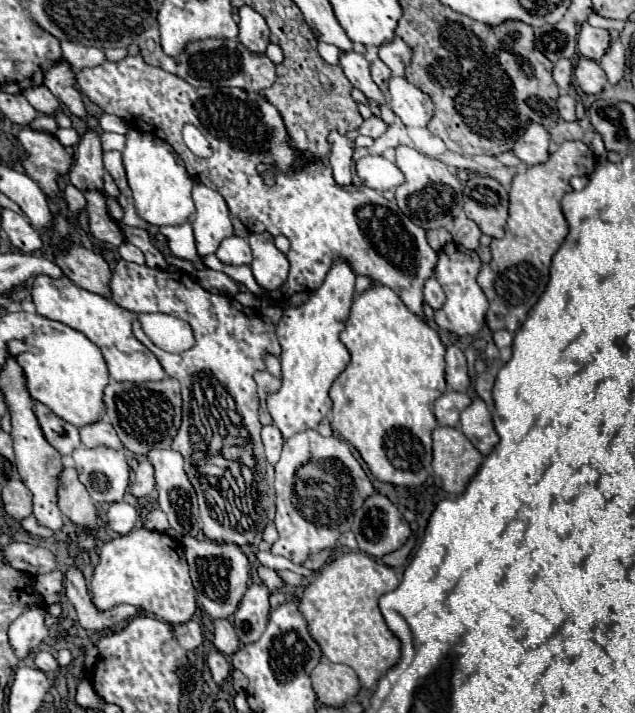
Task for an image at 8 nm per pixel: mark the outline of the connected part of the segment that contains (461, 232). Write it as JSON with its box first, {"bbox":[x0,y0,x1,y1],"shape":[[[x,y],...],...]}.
{"bbox":[452,214,482,250],"shape":[[[464,214],[456,216],[454,228],[452,228],[452,238],[456,244],[462,244],[470,250],[476,250],[480,246],[480,236],[482,236],[480,228],[470,218],[466,218]]]}

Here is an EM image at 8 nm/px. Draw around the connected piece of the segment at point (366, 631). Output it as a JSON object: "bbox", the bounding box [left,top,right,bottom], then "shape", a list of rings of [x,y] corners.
{"bbox":[298,552,400,688],"shape":[[[344,552],[320,568],[320,572],[304,588],[304,592],[298,600],[298,610],[306,618],[310,636],[314,636],[314,642],[318,642],[318,646],[322,650],[322,658],[350,666],[356,672],[356,676],[364,688],[372,688],[380,680],[380,676],[384,672],[388,672],[400,658],[400,642],[388,630],[388,626],[378,610],[378,598],[382,594],[394,590],[398,584],[400,584],[400,580],[396,578],[394,570],[390,566],[386,566],[384,562],[372,558],[364,552]]]}

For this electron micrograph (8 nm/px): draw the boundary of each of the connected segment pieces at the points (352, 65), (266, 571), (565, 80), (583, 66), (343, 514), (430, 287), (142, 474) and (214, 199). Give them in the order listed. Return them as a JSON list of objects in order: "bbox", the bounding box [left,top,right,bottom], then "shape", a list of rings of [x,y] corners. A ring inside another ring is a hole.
[{"bbox":[340,52,388,106],"shape":[[[342,52],[340,66],[342,66],[346,78],[352,82],[352,86],[362,90],[366,94],[366,98],[374,100],[378,106],[384,106],[388,102],[386,94],[374,84],[372,76],[370,76],[370,64],[362,54],[358,54],[358,52]]]},{"bbox":[258,566,284,590],"shape":[[[260,566],[258,568],[258,574],[260,574],[260,578],[262,578],[262,582],[270,588],[270,590],[278,590],[278,588],[282,588],[284,586],[284,582],[282,582],[282,578],[274,572],[274,570],[270,570],[270,568],[264,568],[264,566]]]},{"bbox":[554,60,572,88],"shape":[[[558,60],[554,64],[554,80],[560,88],[570,88],[570,80],[572,80],[572,62],[570,60]]]},{"bbox":[574,58,606,94],"shape":[[[580,58],[576,68],[574,68],[574,76],[576,76],[576,84],[584,94],[598,94],[604,90],[606,84],[606,74],[602,72],[602,68],[598,66],[598,62],[588,60],[588,58]]]},{"bbox":[270,430,374,564],"shape":[[[306,430],[284,442],[282,456],[274,466],[276,480],[276,528],[278,540],[270,552],[302,564],[310,554],[334,548],[342,532],[350,530],[354,512],[374,492],[366,472],[354,458],[346,440],[324,438],[316,430]]]},{"bbox":[424,278,446,310],"shape":[[[430,278],[430,280],[426,282],[426,286],[424,286],[424,298],[426,298],[426,302],[428,302],[428,306],[430,306],[432,310],[442,308],[446,296],[444,296],[444,290],[440,288],[440,284],[436,282],[436,278]]]},{"bbox":[130,460,154,498],"shape":[[[142,460],[134,474],[136,474],[136,478],[134,478],[134,484],[130,486],[130,492],[136,498],[148,496],[154,490],[154,468],[152,468],[152,464],[148,460]]]},{"bbox":[192,182,234,256],"shape":[[[194,182],[192,200],[196,204],[196,216],[192,216],[196,250],[200,256],[214,254],[218,244],[234,234],[228,206],[216,190],[200,182]]]}]

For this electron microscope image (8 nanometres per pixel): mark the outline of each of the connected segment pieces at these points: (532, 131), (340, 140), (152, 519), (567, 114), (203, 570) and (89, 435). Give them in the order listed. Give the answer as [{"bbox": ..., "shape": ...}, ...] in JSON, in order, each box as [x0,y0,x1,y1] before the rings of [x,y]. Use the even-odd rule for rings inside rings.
[{"bbox":[512,124,550,166],"shape":[[[530,124],[522,138],[516,140],[512,152],[528,166],[536,166],[548,160],[548,146],[550,146],[550,134],[540,124]]]},{"bbox":[328,132,352,186],"shape":[[[330,132],[328,142],[332,146],[330,150],[330,158],[328,164],[332,168],[334,180],[338,186],[348,186],[350,184],[350,166],[352,166],[352,146],[350,142],[338,134],[338,132]]]},{"bbox":[140,508,168,532],"shape":[[[152,508],[148,514],[146,514],[146,520],[140,522],[142,528],[146,530],[156,530],[156,532],[164,532],[168,530],[168,520],[166,520],[166,514],[160,510],[160,508]]]},{"bbox":[558,94,576,122],"shape":[[[560,94],[560,98],[558,98],[558,110],[560,110],[560,116],[566,122],[576,120],[576,101],[571,96]]]},{"bbox":[182,538,250,618],"shape":[[[184,538],[182,540],[188,568],[190,568],[190,578],[196,588],[196,600],[198,604],[212,616],[212,618],[230,618],[250,580],[250,564],[246,554],[242,552],[240,546],[230,544],[230,542],[212,542],[212,540],[196,540],[196,538]]]},{"bbox":[80,420,122,450],"shape":[[[100,420],[96,424],[88,424],[80,428],[80,440],[84,446],[88,448],[98,448],[98,446],[106,446],[106,448],[114,448],[114,450],[122,450],[122,442],[118,440],[114,428]]]}]

